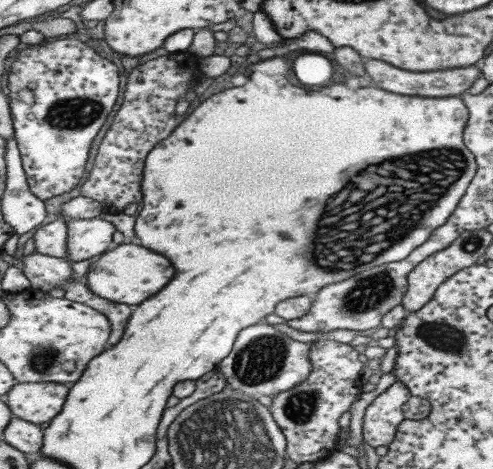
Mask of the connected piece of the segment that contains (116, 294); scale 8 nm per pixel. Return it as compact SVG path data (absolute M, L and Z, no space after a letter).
M127 243L118 246L115 250L107 250L101 258L95 259L86 280L97 295L135 307L149 300L151 296L159 294L175 278L175 274L177 270L167 256L153 252L145 246Z

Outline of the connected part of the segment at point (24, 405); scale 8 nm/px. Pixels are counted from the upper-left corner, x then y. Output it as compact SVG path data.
M18 382L4 398L15 416L43 424L61 413L71 388L71 384L56 382Z

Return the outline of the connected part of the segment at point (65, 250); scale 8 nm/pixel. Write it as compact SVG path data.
M57 219L39 227L33 235L35 249L45 256L70 257L68 223Z

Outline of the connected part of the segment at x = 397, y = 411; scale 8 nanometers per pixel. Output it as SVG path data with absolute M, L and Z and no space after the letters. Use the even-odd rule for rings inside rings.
M396 380L382 390L365 408L362 418L362 441L375 448L387 446L403 420L401 406L409 398L407 387Z

